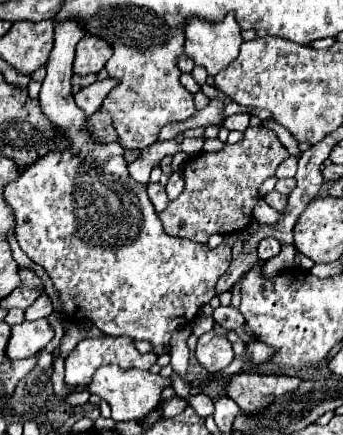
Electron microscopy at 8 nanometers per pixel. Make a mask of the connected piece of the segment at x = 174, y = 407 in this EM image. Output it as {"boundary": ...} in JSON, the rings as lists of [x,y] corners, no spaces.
{"boundary":[[[175,395],[167,401],[161,401],[161,407],[163,407],[163,417],[173,417],[173,415],[179,415],[187,409],[187,401]]]}

